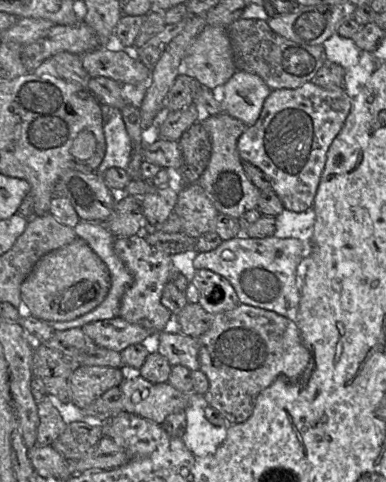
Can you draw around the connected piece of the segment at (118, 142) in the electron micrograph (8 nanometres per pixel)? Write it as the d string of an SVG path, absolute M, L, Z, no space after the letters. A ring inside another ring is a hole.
M119 109L107 111L104 124L106 151L97 173L103 174L107 169L118 167L127 169L132 152L132 142L127 134L122 112Z

